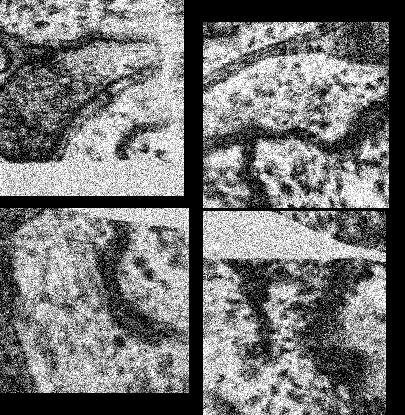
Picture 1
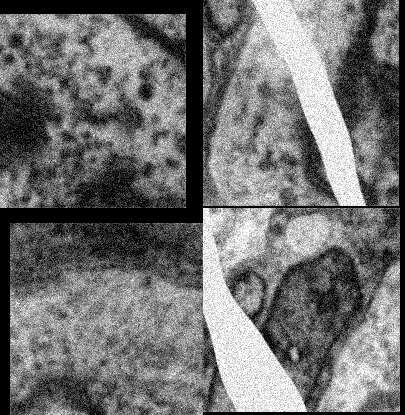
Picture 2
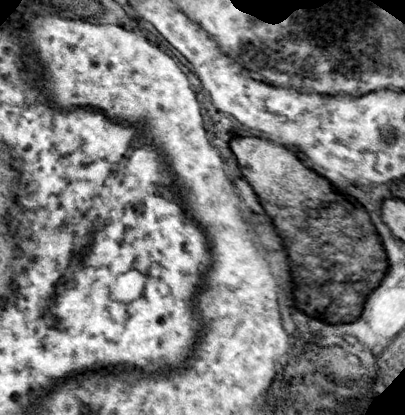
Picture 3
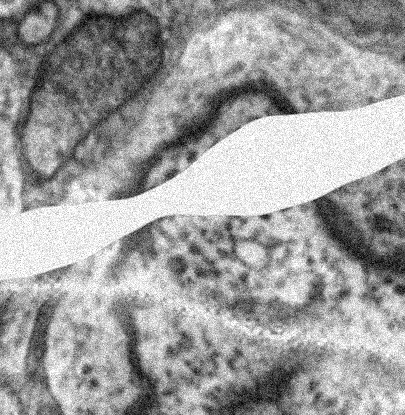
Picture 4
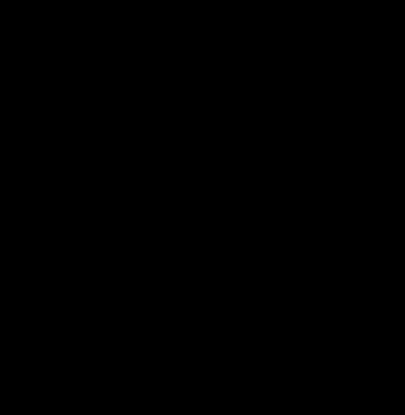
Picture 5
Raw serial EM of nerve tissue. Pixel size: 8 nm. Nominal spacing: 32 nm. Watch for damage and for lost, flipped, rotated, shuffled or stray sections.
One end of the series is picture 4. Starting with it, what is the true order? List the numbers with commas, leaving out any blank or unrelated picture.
4, 3, 1, 2

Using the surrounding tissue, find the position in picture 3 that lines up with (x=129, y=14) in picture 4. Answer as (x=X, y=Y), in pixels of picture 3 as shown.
(x=365, y=307)

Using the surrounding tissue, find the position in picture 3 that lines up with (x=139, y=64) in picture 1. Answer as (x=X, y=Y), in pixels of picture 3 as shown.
(x=244, y=160)

